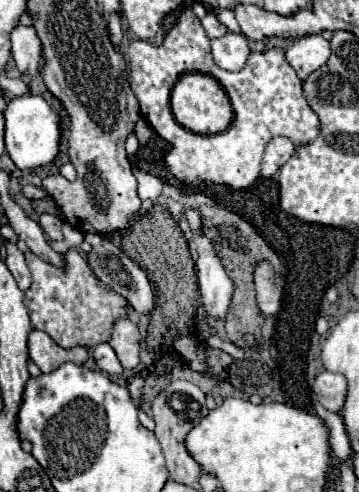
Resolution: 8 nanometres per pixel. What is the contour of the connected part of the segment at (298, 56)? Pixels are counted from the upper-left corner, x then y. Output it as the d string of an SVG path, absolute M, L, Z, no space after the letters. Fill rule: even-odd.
M307 35L285 49L287 63L297 71L301 83L329 59L329 41L321 35Z

